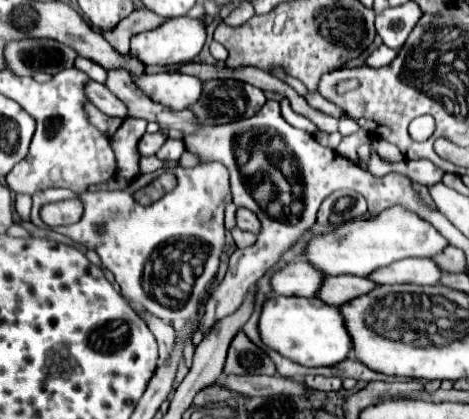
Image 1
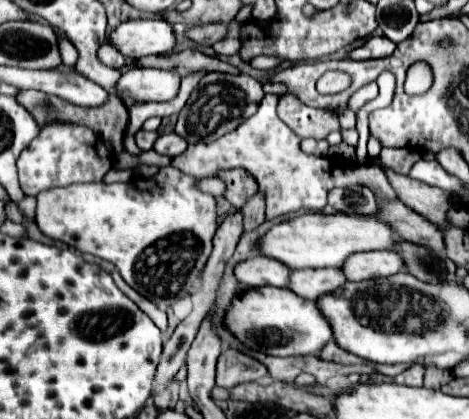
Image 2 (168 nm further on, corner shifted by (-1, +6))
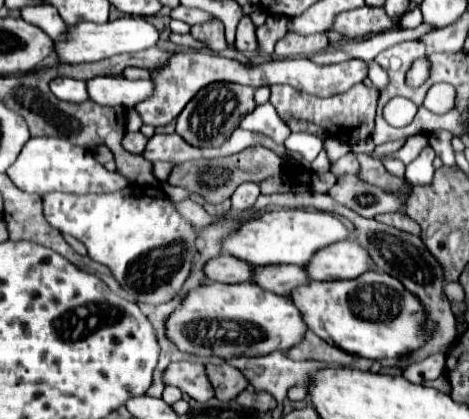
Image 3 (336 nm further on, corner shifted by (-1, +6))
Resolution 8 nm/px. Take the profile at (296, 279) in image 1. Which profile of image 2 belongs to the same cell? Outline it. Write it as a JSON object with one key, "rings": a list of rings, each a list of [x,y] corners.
{"rings":[[[248,256],[246,260],[234,266],[234,276],[240,288],[254,288],[254,286],[286,288],[290,268],[266,256]]]}

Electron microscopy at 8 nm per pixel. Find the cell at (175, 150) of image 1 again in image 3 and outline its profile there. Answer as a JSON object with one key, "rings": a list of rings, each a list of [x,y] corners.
{"rings":[[[154,134],[148,140],[146,150],[142,156],[150,162],[166,160],[166,162],[186,162],[186,160],[200,160],[200,158],[212,158],[212,150],[190,146],[186,140],[178,138],[178,134]]]}

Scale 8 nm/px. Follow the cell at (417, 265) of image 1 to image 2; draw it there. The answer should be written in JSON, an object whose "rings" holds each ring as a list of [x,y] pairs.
{"rings":[[[390,250],[350,254],[350,258],[346,258],[346,262],[342,264],[342,272],[350,282],[368,280],[368,278],[386,278],[400,272],[402,268],[404,268],[404,262],[400,254],[394,254]]]}

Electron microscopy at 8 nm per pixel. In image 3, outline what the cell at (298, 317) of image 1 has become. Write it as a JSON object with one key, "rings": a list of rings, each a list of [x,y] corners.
{"rings":[[[206,282],[192,290],[168,320],[168,338],[182,350],[196,356],[266,356],[276,350],[288,352],[304,340],[308,326],[296,304],[254,282],[220,284]]]}

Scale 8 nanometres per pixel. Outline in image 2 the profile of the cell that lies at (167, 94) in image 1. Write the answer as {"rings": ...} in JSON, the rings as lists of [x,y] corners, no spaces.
{"rings":[[[132,66],[122,72],[118,80],[118,90],[136,102],[164,102],[178,94],[180,76],[158,68],[138,68]]]}

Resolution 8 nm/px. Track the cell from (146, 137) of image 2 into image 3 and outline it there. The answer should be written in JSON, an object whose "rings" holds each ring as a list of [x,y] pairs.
{"rings":[[[128,132],[126,138],[122,140],[122,146],[132,154],[142,154],[146,144],[148,144],[148,138],[142,132]]]}

